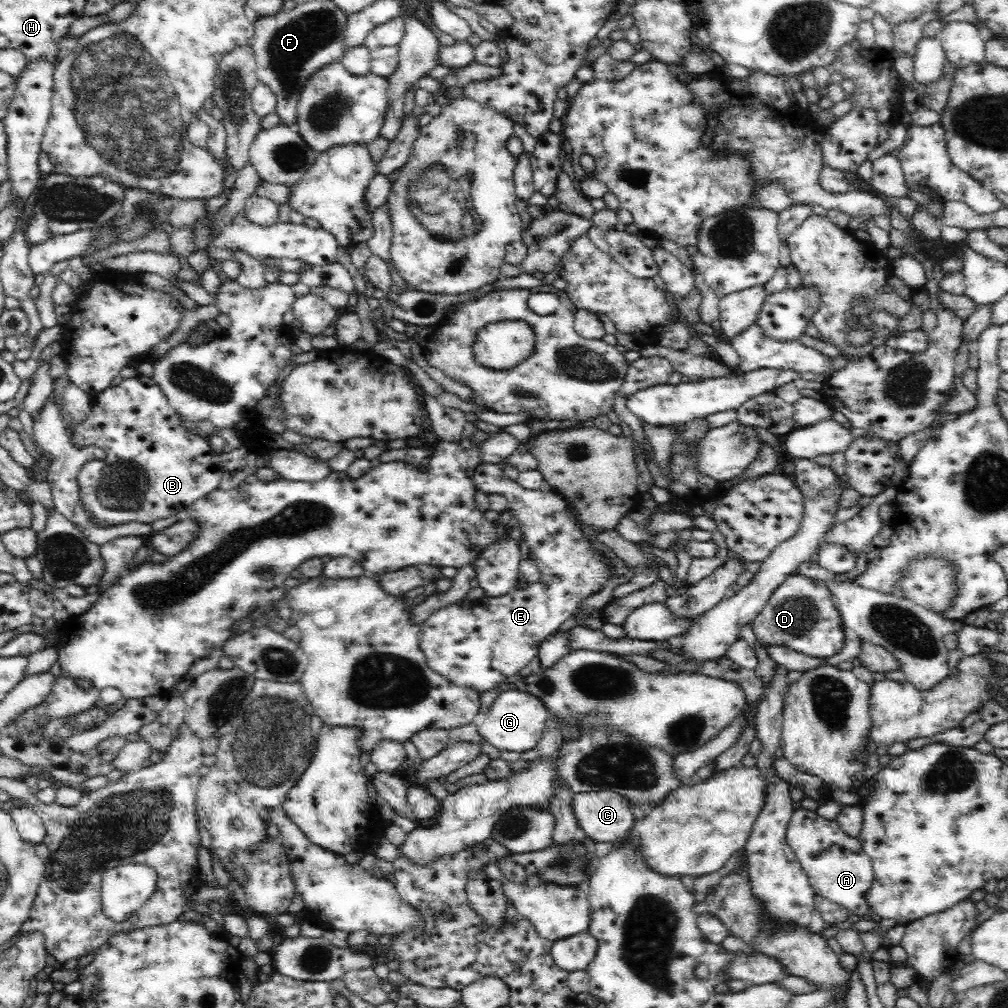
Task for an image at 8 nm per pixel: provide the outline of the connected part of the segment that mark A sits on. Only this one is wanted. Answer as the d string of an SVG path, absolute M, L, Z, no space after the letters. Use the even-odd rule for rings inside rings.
M796 810L789 821L786 840L817 896L844 906L850 914L864 916L870 912L867 893L874 880L873 868L857 837L848 836L836 822L825 820L816 812Z

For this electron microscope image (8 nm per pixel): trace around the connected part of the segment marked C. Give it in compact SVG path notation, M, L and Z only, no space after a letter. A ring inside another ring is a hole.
M611 791L574 794L571 802L578 827L587 840L613 843L624 840L635 822L629 804Z

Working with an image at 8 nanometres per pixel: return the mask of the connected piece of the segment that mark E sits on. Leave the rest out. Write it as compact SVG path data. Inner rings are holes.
M480 460L473 468L471 476L475 487L485 493L500 493L508 499L514 511L516 531L528 541L531 562L542 571L537 583L527 584L523 589L512 590L506 597L484 597L480 600L464 598L459 603L438 607L419 626L419 649L425 658L426 666L432 672L443 676L458 688L469 688L478 696L502 686L508 678L528 666L532 658L538 656L539 646L560 626L573 616L578 603L594 594L599 584L608 579L610 573L600 557L600 552L593 552L590 543L581 535L571 512L567 510L566 499L562 500L554 492L524 490L515 479L504 474L502 465L490 464Z

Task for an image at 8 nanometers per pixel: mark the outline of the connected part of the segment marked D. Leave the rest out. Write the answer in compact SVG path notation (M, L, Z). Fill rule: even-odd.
M799 573L788 575L774 589L768 604L753 620L752 629L760 644L787 646L812 658L828 658L843 646L839 615L827 583L813 581Z

